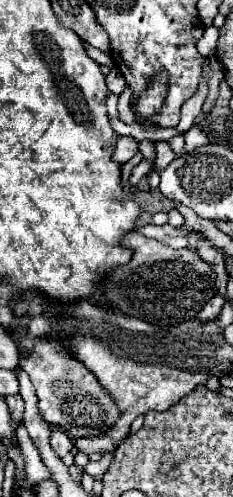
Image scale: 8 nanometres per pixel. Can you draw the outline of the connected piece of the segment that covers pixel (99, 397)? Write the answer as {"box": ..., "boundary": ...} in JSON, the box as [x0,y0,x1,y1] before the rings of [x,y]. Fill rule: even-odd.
{"box":[20,339,120,437],"boundary":[[[46,339],[36,341],[32,357],[22,361],[20,365],[30,375],[30,381],[36,389],[38,411],[42,419],[66,427],[72,437],[100,435],[118,419],[120,413],[112,397],[108,397],[108,393],[100,389],[96,377],[92,377],[92,373],[88,373],[88,369],[84,369],[80,361],[72,359],[60,343]]]}

